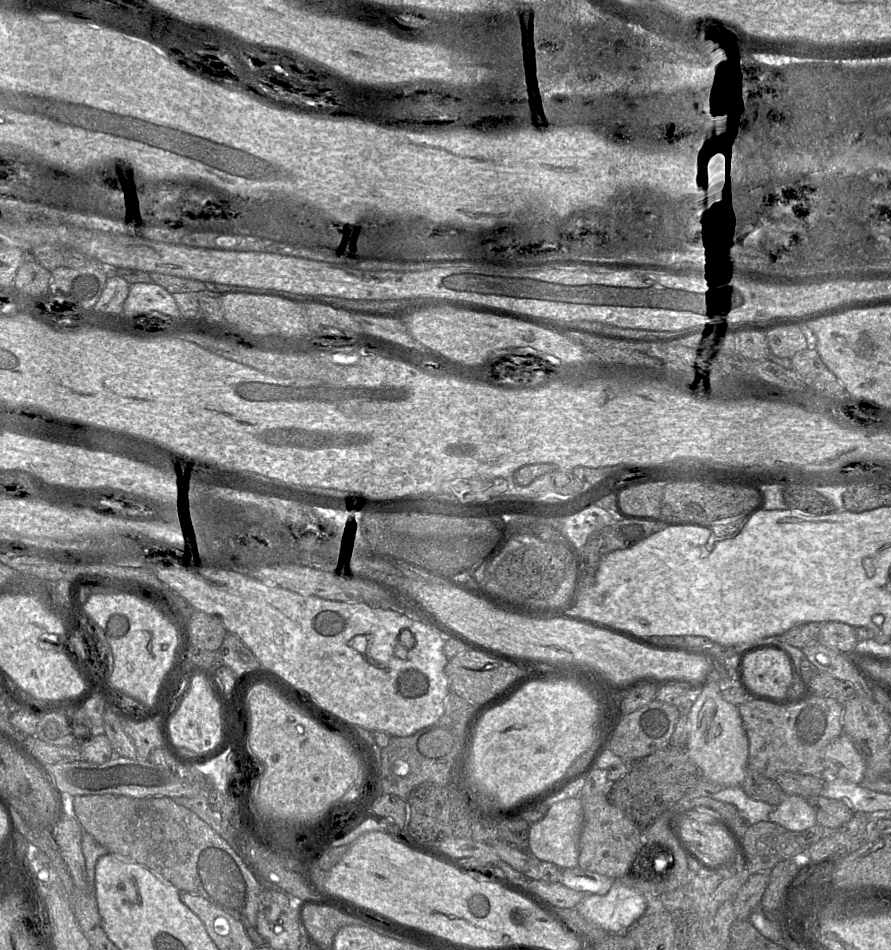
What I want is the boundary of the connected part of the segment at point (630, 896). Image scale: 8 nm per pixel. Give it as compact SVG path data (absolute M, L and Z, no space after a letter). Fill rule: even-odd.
M614 881L606 894L585 895L576 909L585 920L608 933L627 933L647 907L647 895Z

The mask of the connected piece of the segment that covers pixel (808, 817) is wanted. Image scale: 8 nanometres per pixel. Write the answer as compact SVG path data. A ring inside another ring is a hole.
M786 794L769 814L768 820L793 831L802 832L817 823L815 810L799 795Z

